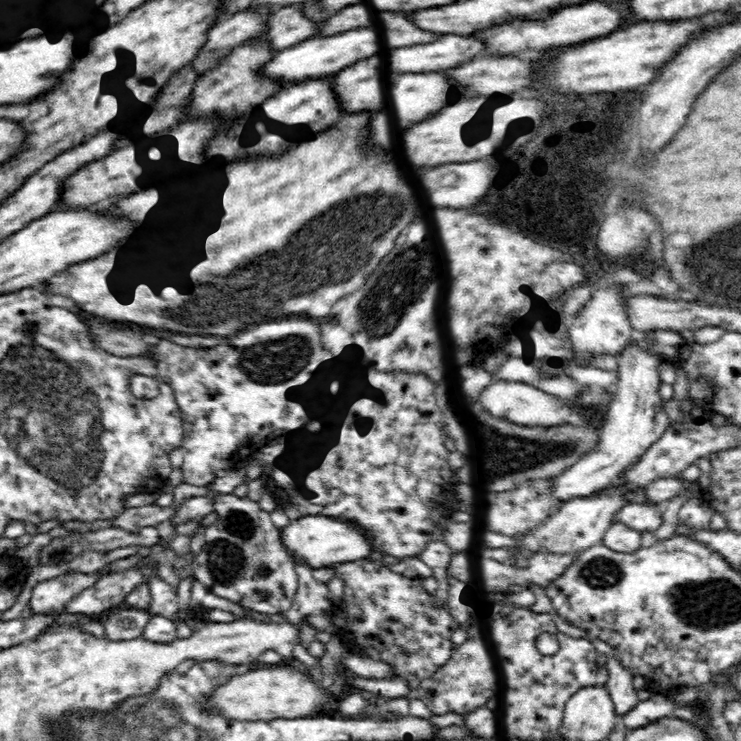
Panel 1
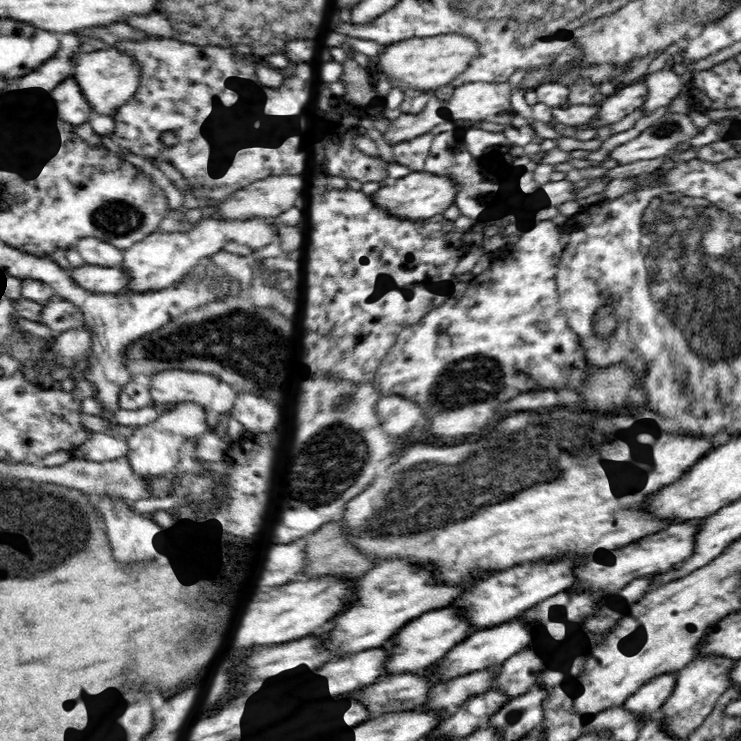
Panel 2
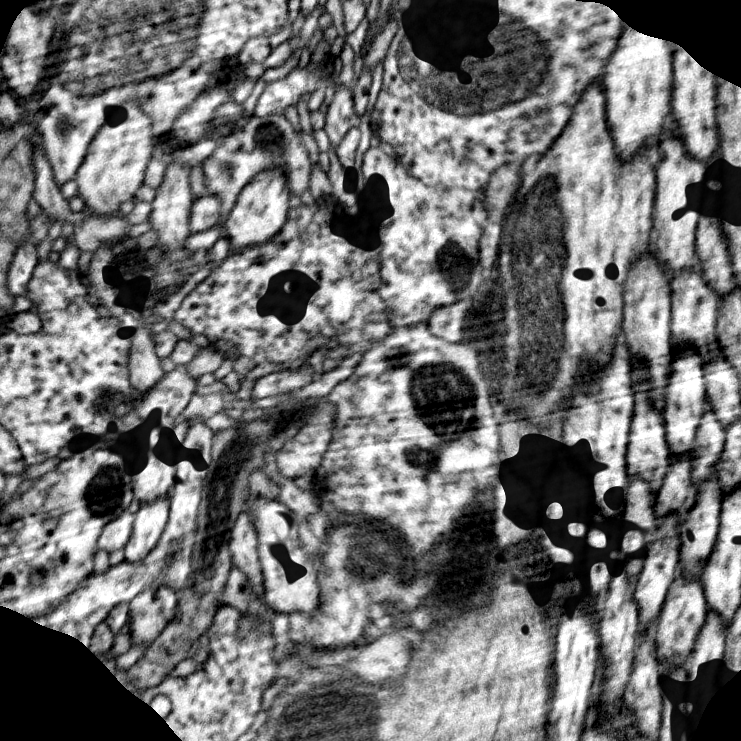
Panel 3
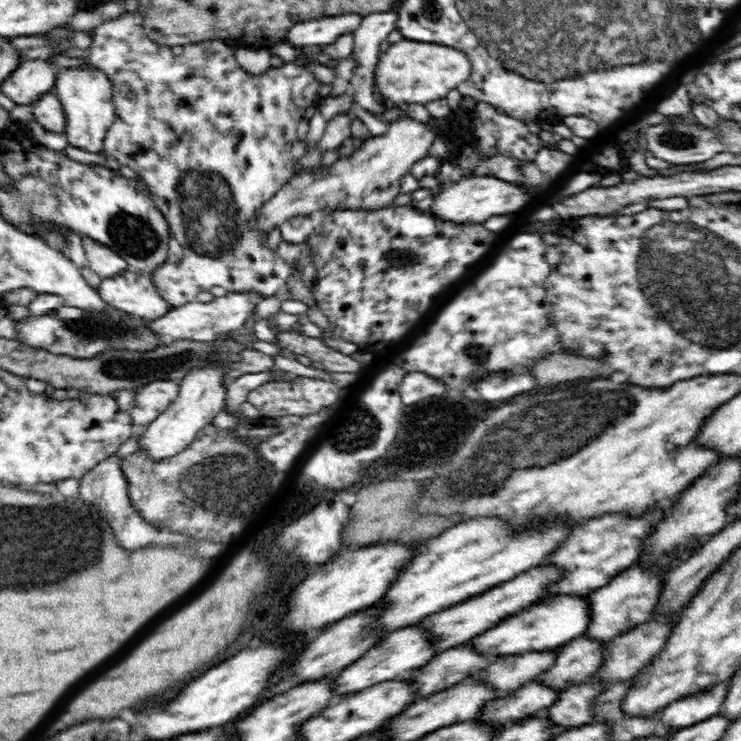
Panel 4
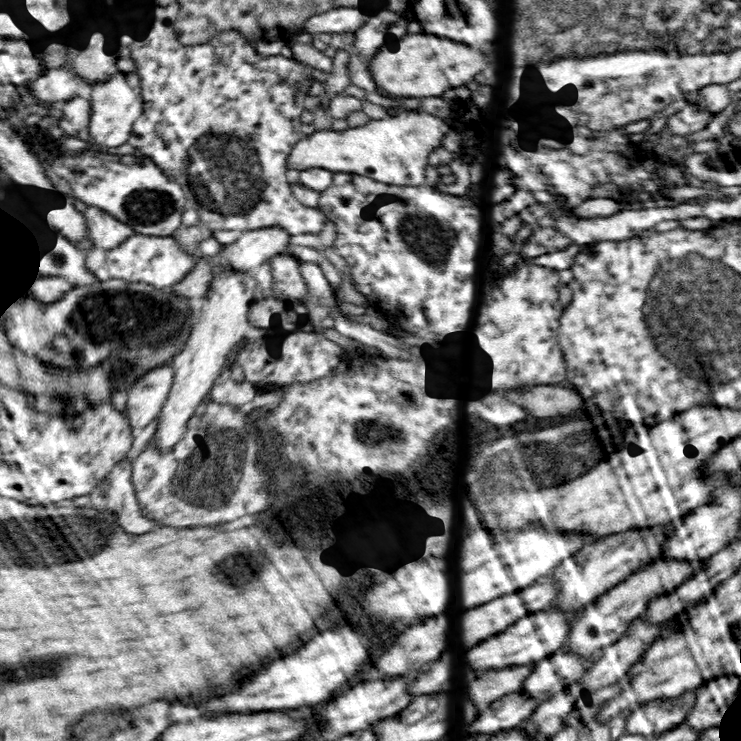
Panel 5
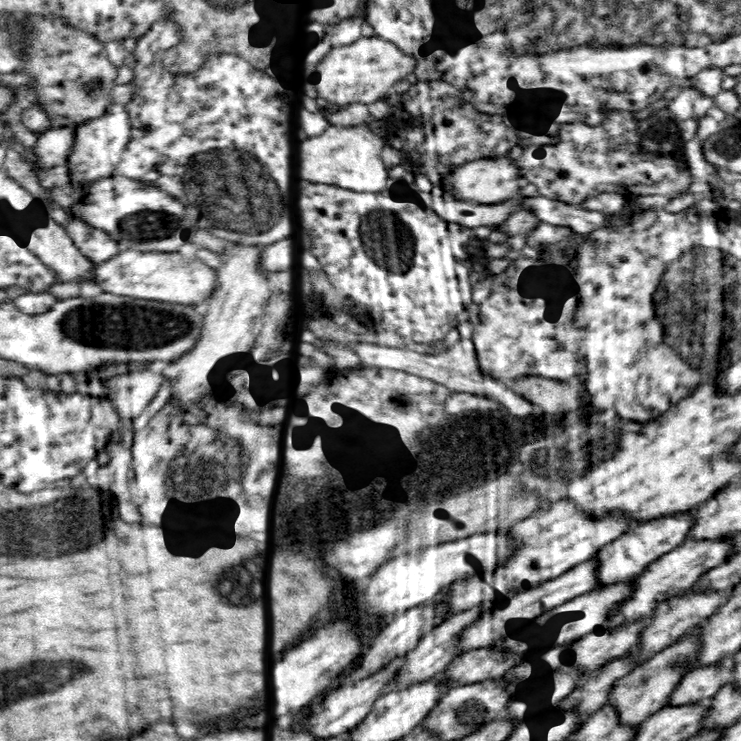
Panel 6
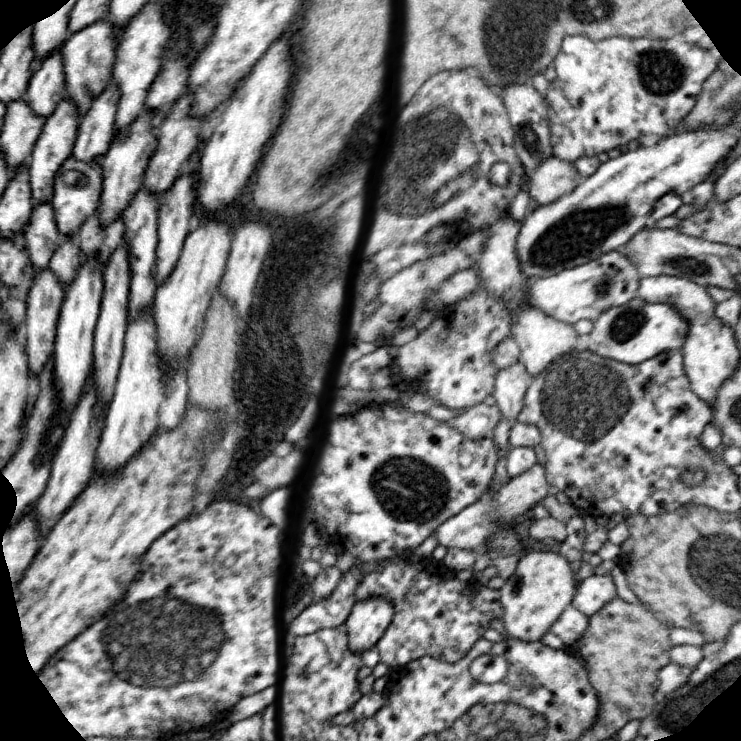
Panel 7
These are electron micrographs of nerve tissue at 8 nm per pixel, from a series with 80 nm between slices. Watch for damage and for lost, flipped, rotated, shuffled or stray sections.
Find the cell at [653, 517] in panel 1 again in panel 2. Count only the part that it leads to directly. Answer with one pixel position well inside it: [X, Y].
[112, 280]

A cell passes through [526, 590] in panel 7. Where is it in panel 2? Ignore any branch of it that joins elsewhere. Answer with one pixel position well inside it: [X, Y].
[418, 66]

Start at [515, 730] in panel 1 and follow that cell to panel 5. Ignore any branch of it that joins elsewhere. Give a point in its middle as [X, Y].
[222, 120]

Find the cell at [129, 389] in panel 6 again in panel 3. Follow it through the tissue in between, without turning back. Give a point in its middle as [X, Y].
[243, 546]

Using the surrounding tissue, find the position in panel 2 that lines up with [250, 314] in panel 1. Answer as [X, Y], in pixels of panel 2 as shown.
[496, 441]

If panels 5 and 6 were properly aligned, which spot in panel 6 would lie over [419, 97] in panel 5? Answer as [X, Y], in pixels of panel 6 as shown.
[370, 97]

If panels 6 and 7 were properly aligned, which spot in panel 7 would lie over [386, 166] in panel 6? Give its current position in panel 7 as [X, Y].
[456, 551]

